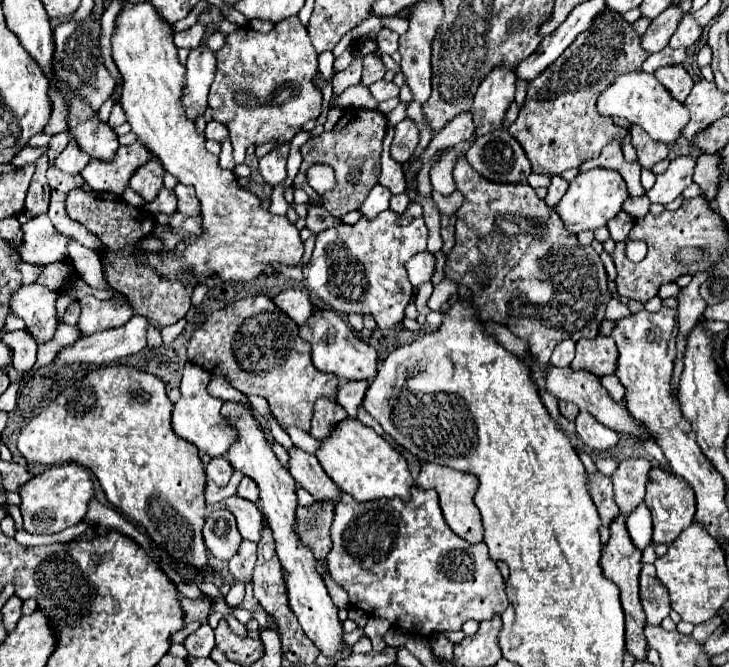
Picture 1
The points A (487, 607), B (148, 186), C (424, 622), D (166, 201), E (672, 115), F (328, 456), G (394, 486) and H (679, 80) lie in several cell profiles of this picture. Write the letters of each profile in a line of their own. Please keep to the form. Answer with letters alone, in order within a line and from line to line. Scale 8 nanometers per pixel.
A C
B
D
E
F G
H

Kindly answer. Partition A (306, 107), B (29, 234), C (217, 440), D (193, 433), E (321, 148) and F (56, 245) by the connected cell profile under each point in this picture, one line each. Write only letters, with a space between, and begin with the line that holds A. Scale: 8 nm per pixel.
A
B F
C D
E

